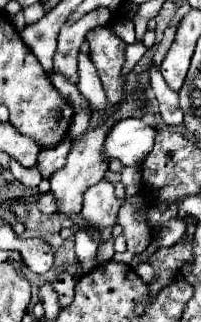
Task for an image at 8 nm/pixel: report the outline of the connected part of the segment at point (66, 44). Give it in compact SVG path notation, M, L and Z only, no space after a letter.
M81 17L75 23L65 23L59 33L59 45L55 53L55 71L61 73L69 83L77 83L77 55L87 31L109 23L111 17Z

